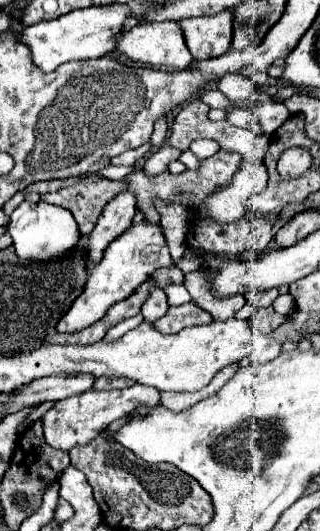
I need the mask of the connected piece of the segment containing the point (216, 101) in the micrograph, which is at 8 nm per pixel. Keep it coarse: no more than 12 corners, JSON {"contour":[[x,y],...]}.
{"contour":[[217,88],[203,92],[209,108],[231,108],[233,104]]}

